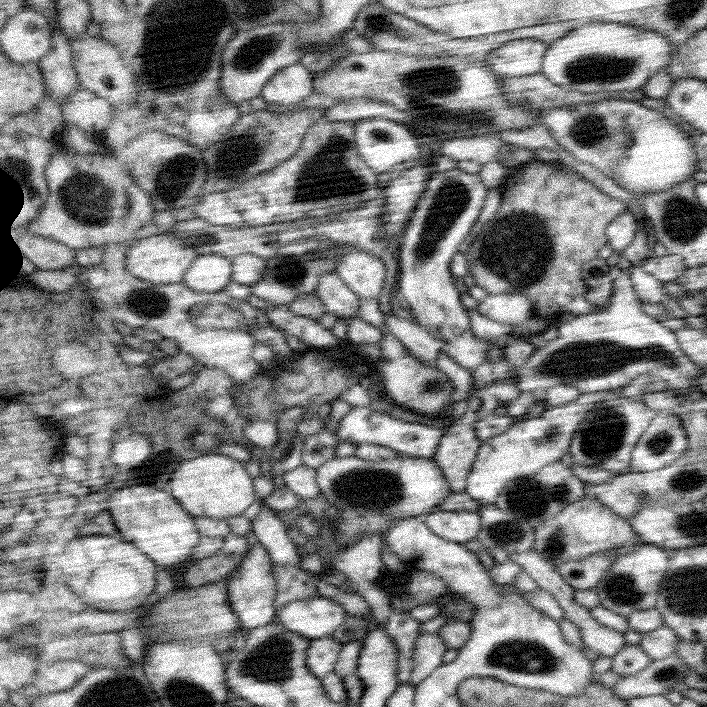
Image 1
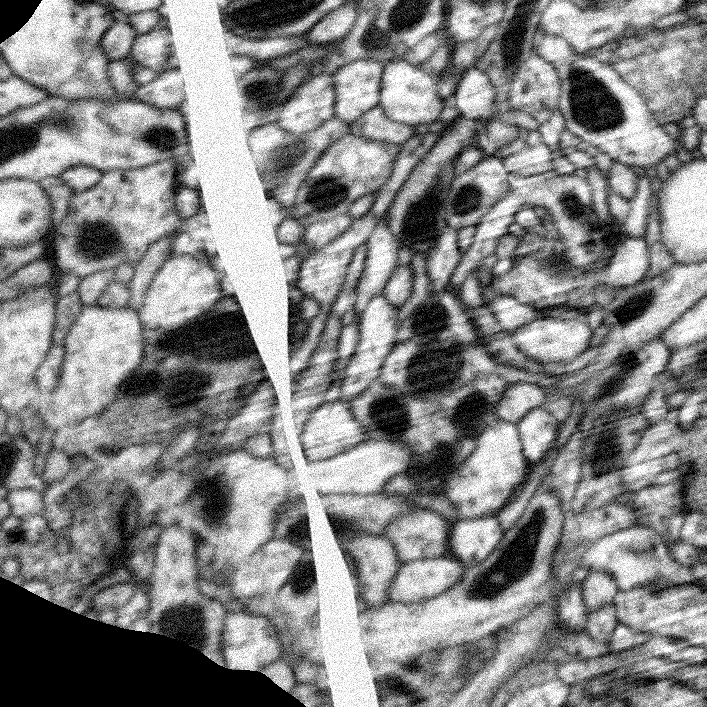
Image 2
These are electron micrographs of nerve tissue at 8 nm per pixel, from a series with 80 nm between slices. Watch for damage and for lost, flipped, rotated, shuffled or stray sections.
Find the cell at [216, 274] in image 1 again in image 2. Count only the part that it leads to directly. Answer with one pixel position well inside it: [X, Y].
[331, 432]

